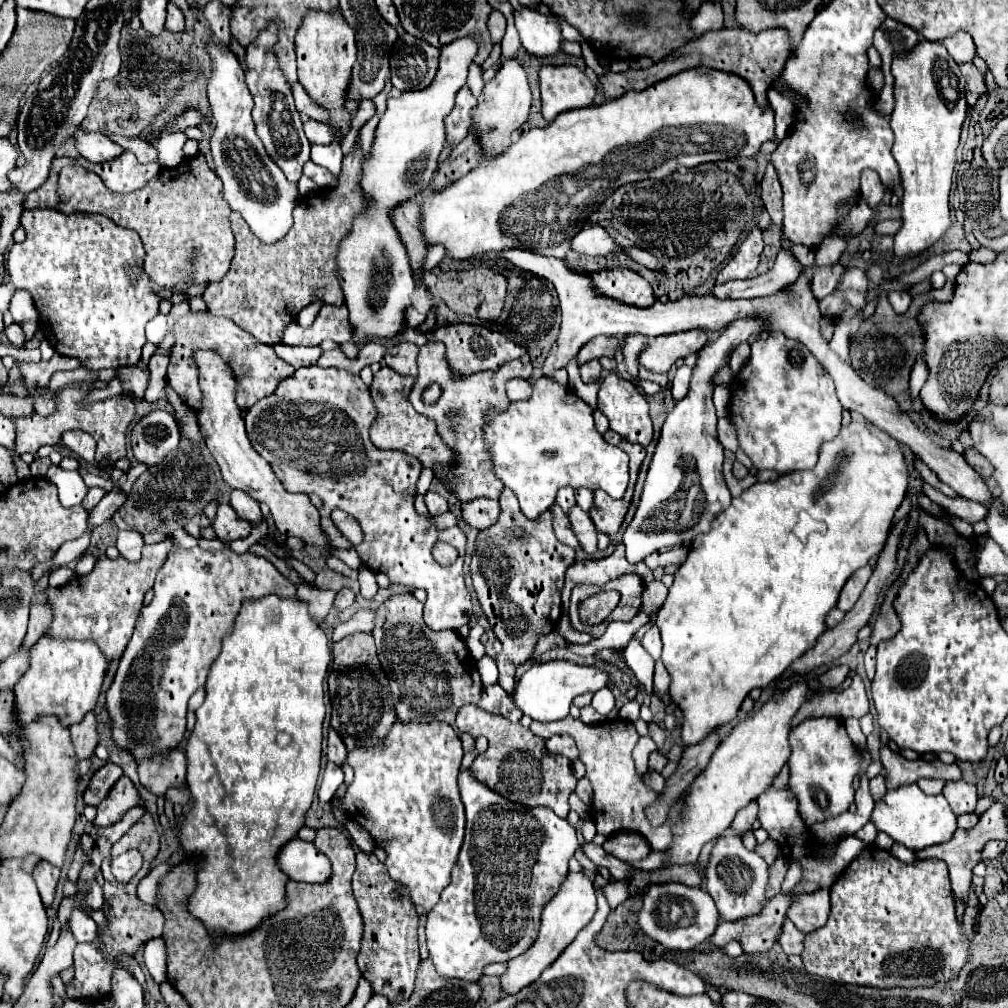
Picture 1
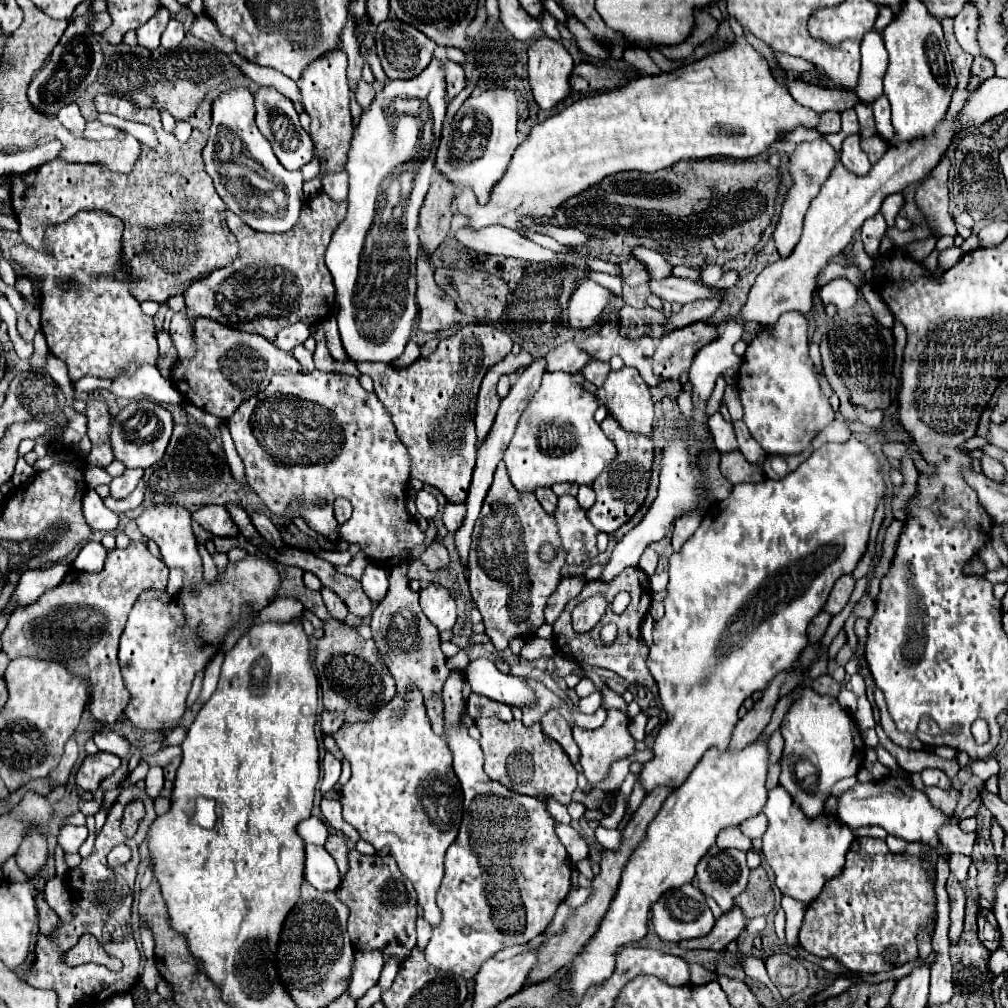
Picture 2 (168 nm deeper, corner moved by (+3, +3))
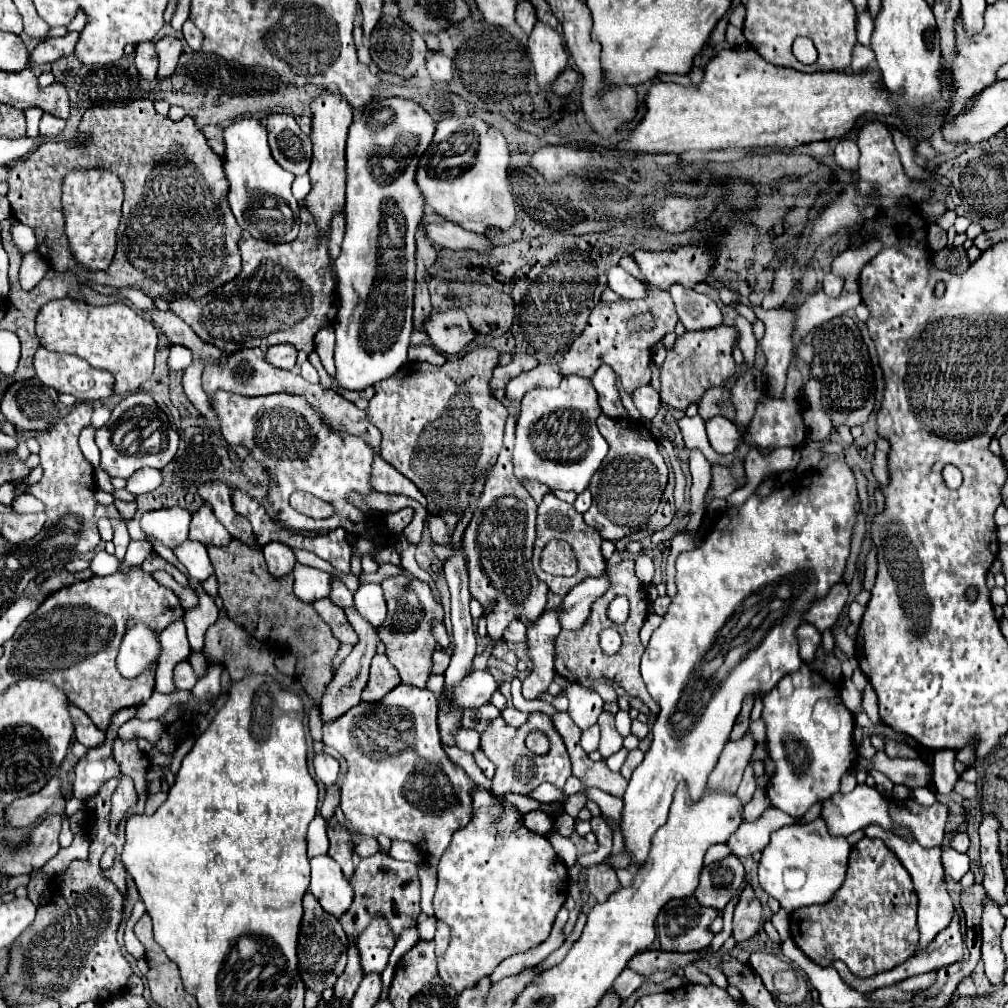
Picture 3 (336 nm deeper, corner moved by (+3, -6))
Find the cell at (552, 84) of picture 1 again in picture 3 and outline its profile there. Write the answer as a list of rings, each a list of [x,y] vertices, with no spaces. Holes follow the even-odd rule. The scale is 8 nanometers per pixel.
[[[537,23],[533,33],[529,35],[529,53],[535,67],[535,81],[539,89],[551,89],[555,79],[567,67],[567,53],[563,49],[561,37],[549,25]]]

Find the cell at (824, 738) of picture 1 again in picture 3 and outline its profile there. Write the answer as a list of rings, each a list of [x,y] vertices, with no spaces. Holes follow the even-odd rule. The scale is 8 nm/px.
[[[819,649],[819,661],[803,663],[799,673],[791,673],[783,677],[783,681],[779,681],[779,685],[775,685],[771,693],[761,695],[763,721],[767,725],[767,747],[769,747],[771,759],[775,761],[775,775],[769,779],[767,797],[769,799],[773,797],[773,807],[785,811],[787,815],[795,819],[801,819],[817,801],[825,801],[831,795],[835,795],[839,791],[841,777],[853,769],[857,759],[857,749],[853,745],[855,721],[853,721],[853,715],[837,701],[837,695],[839,695],[837,685],[841,685],[841,663],[833,655],[825,655],[823,649]],[[817,701],[827,701],[833,709],[837,709],[837,715],[841,719],[837,731],[829,731],[813,719],[813,707]]]

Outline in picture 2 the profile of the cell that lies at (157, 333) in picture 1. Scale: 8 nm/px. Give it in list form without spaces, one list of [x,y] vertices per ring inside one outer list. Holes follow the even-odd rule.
[[[161,330],[157,332],[157,340],[159,340],[159,372],[163,378],[171,378],[171,368],[175,368],[175,360],[179,360],[177,350],[173,346],[173,340],[169,336],[169,332]]]

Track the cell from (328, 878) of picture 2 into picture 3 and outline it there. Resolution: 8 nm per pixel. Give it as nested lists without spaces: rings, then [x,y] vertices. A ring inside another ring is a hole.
[[[313,857],[311,859],[311,885],[309,891],[321,903],[327,913],[341,917],[351,905],[351,885],[343,877],[339,865],[327,857]]]

